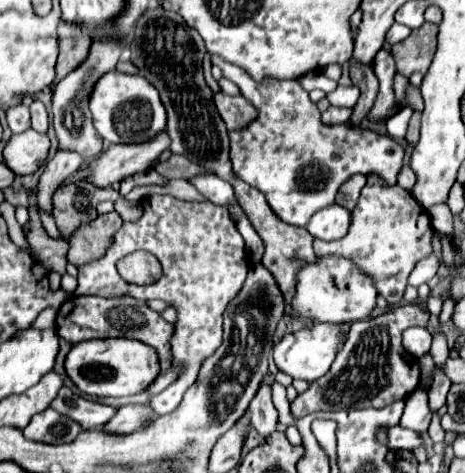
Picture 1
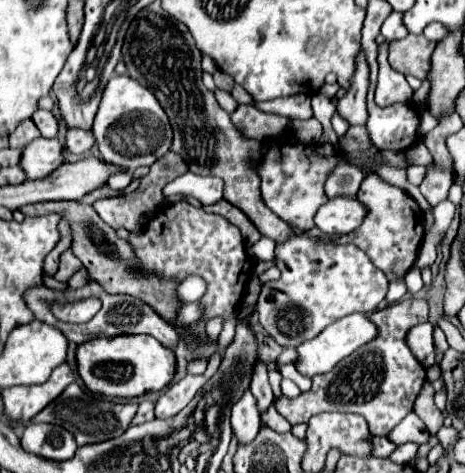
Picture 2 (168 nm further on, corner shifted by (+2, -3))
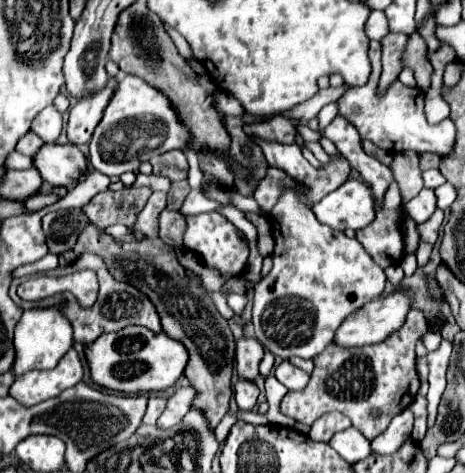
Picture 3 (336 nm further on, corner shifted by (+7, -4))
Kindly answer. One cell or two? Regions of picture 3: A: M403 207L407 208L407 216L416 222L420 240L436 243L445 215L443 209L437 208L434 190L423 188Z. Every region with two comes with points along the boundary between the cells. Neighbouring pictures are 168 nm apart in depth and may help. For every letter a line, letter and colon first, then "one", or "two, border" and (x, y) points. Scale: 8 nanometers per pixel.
A: two, border (437, 208), (424, 222), (417, 224)

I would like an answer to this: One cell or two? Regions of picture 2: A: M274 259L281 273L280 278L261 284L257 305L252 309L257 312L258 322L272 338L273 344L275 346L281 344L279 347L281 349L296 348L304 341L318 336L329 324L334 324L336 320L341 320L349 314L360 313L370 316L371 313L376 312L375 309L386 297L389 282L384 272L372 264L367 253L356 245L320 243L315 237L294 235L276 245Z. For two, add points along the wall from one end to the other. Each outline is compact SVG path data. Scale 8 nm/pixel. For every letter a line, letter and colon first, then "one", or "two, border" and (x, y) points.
A: one

